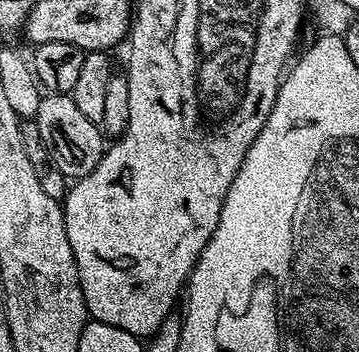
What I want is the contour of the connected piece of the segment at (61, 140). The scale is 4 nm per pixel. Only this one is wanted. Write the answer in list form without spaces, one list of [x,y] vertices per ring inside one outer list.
[[[45,93],[37,103],[37,116],[35,122],[41,140],[45,143],[45,150],[49,152],[52,166],[56,167],[66,180],[76,181],[99,165],[107,146],[106,136],[98,124],[93,123],[83,112],[79,105],[75,105],[72,94]]]

